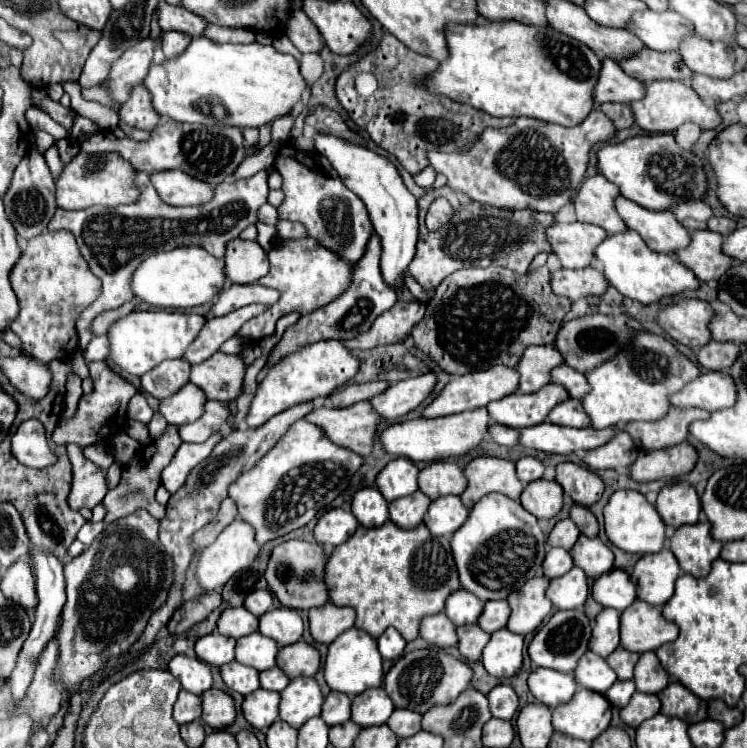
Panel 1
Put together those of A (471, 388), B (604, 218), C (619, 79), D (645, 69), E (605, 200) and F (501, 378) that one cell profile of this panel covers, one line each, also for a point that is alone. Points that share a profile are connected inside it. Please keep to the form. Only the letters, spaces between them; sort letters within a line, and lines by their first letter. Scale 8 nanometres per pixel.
A F
B E
C
D

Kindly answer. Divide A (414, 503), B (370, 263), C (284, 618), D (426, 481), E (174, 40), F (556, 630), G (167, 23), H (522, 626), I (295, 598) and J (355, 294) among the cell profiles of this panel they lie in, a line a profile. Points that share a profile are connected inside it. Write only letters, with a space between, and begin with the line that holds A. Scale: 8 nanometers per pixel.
A
B J
C
D
E
F
G
H
I

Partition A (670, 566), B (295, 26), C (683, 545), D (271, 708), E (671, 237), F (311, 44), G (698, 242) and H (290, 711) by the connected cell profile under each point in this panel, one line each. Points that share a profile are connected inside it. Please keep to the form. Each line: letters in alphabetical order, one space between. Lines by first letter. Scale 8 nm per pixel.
A
B F
C
D
E
G
H

